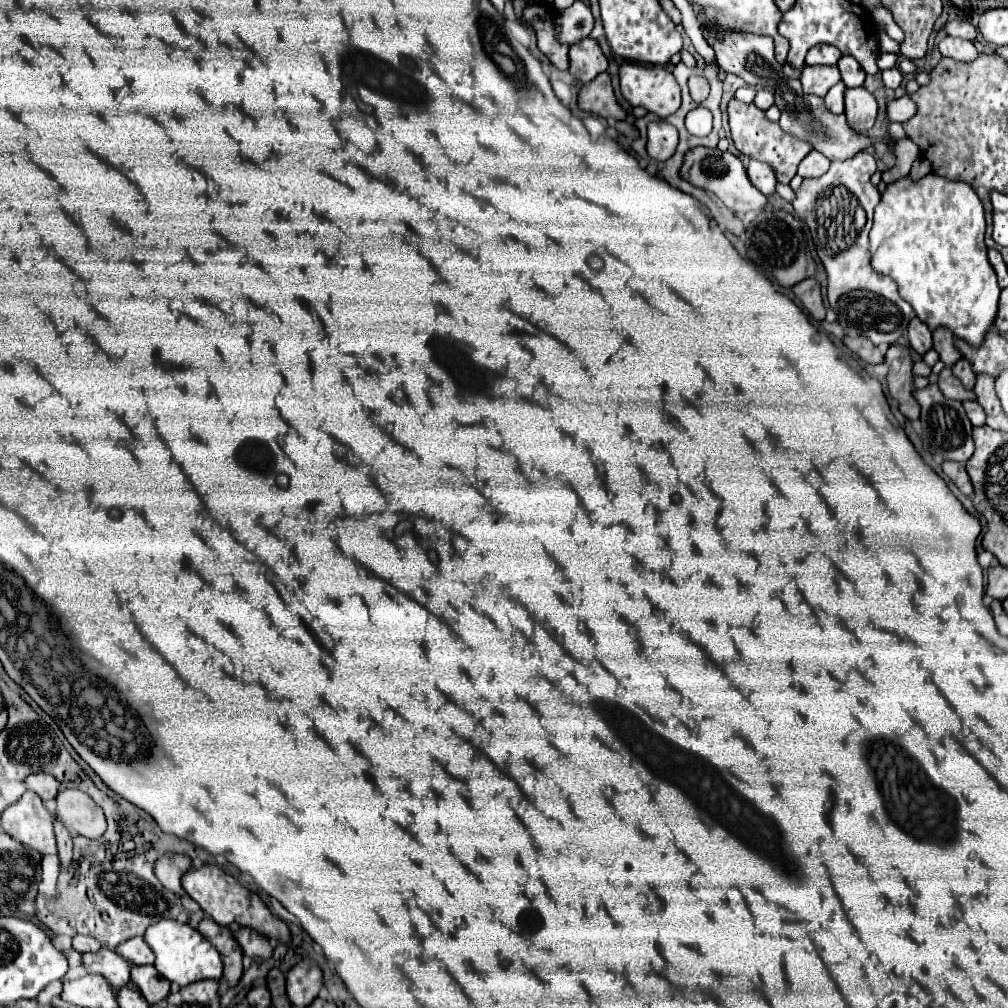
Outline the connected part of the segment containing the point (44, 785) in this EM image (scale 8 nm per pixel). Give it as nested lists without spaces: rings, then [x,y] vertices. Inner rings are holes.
[[[40,772],[40,774],[30,774],[30,776],[24,780],[24,784],[26,784],[28,790],[36,792],[42,800],[50,800],[50,798],[54,798],[56,792],[58,792],[58,780],[56,780],[54,776],[50,776],[50,774],[44,774],[44,772]]]

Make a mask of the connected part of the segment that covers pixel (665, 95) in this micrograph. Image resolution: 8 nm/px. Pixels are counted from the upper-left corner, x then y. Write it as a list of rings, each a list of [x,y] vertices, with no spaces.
[[[622,62],[620,92],[632,106],[644,106],[660,118],[666,118],[680,108],[680,86],[662,66]]]

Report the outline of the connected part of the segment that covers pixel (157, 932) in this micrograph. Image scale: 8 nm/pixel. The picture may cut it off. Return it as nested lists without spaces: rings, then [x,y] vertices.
[[[160,920],[148,926],[144,940],[148,942],[150,950],[156,956],[154,968],[158,970],[158,974],[180,988],[188,986],[190,982],[206,980],[206,978],[220,980],[222,976],[222,960],[220,960],[218,950],[212,944],[204,942],[204,936],[188,924],[182,924],[178,920]]]

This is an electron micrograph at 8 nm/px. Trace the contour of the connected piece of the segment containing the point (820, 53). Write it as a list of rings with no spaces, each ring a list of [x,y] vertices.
[[[818,44],[814,48],[808,50],[808,56],[806,56],[806,64],[836,64],[838,58],[840,58],[840,50],[836,50],[834,46],[828,46],[828,44]]]

